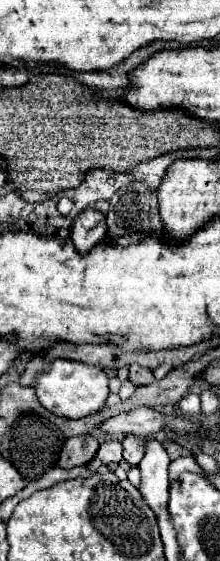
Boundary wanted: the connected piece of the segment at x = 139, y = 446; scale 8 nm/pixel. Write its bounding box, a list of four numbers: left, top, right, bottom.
[123,435,145,465]

